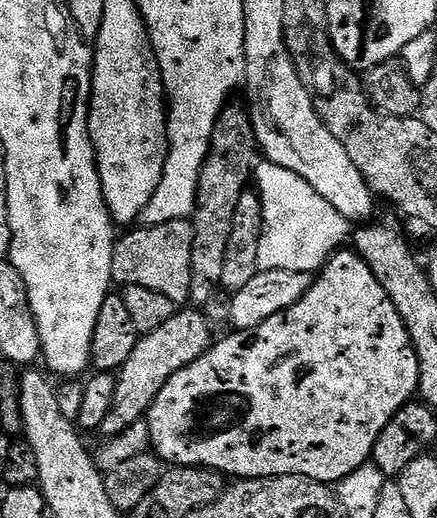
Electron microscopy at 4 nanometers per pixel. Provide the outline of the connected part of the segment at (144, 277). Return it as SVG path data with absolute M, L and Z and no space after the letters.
M191 219L136 226L119 237L112 255L112 283L116 286L146 286L157 294L166 294L177 306L190 301L190 262L194 250Z

